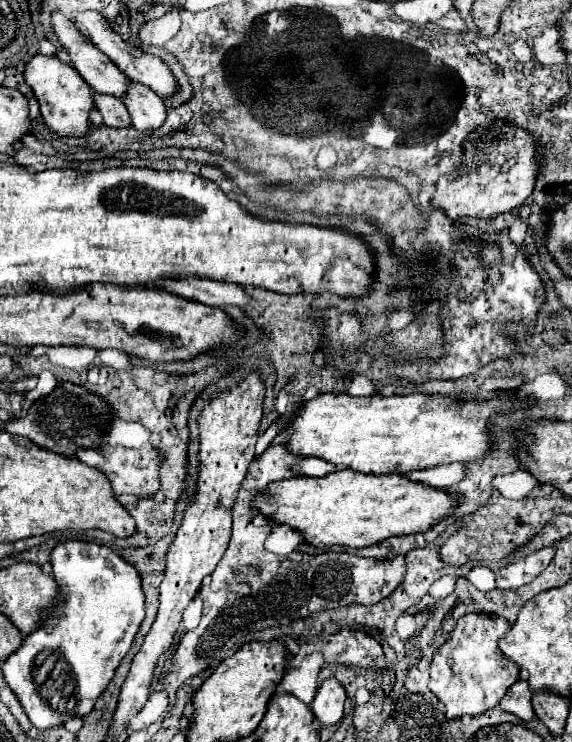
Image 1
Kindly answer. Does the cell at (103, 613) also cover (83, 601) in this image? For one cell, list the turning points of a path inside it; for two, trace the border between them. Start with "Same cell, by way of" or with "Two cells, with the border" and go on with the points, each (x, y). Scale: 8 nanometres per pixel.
Same cell, by way of (93, 609)

